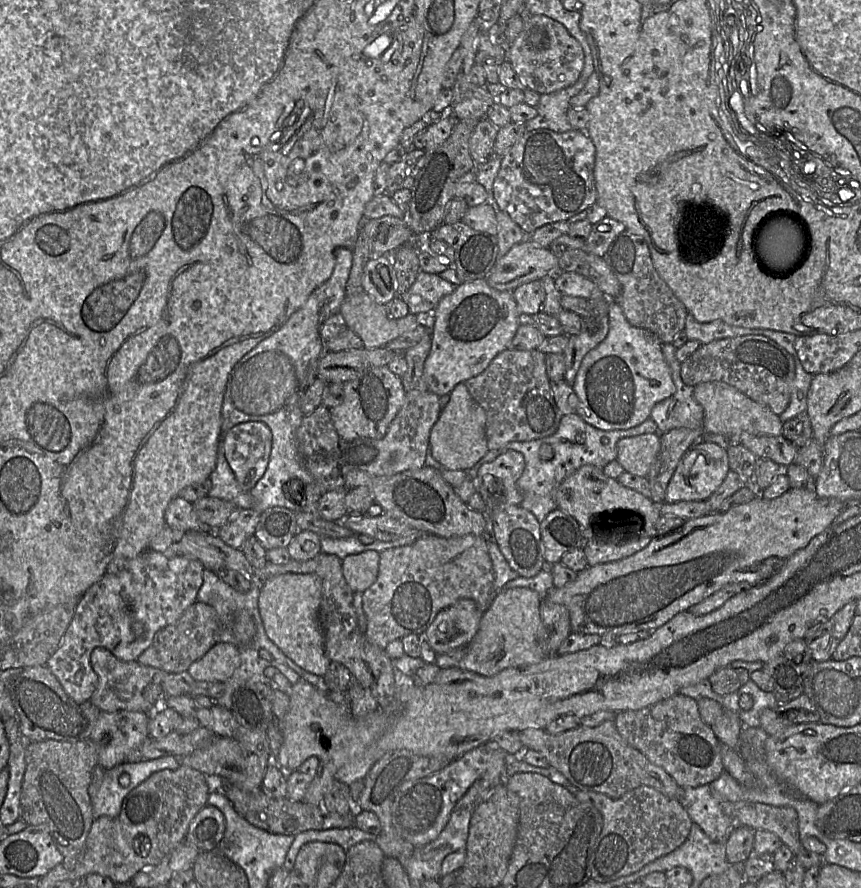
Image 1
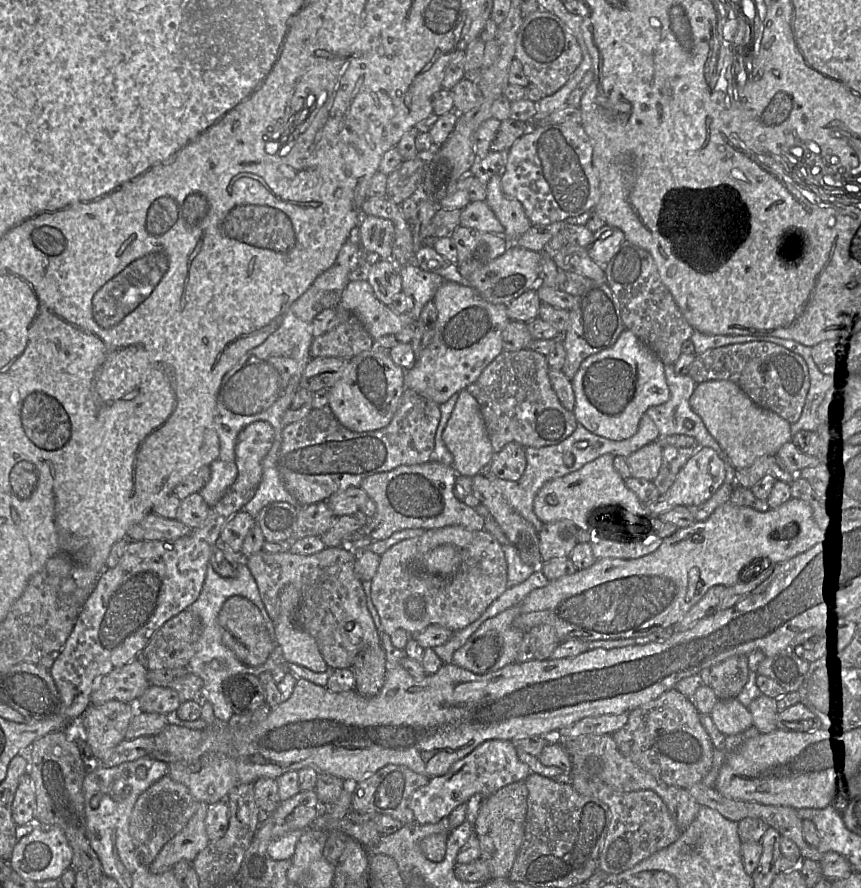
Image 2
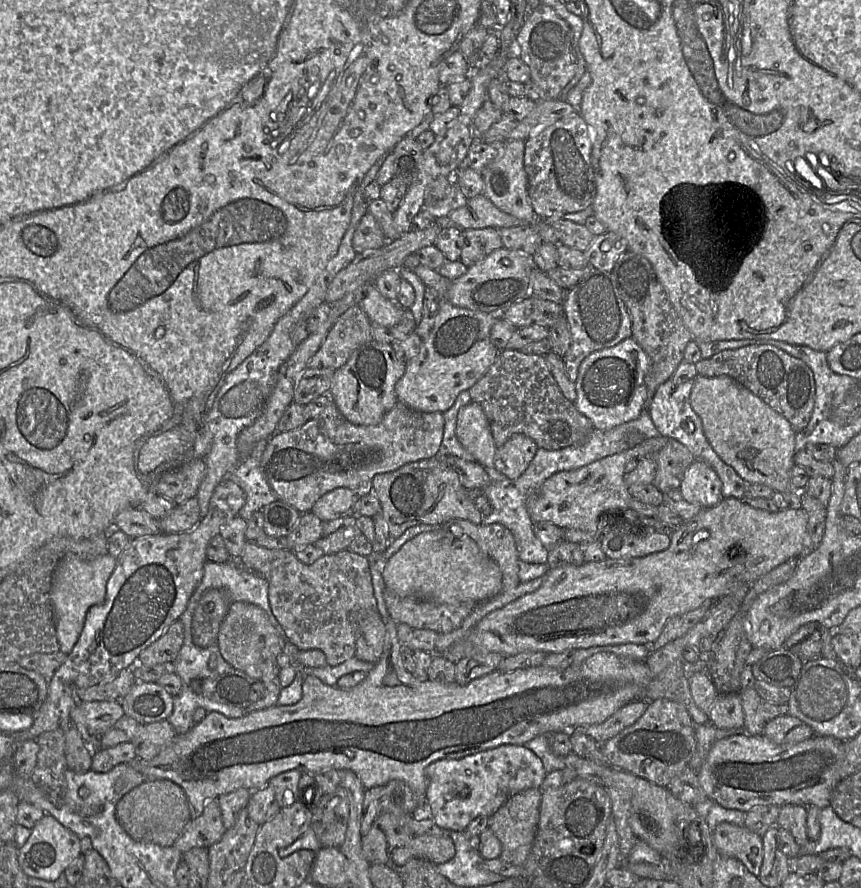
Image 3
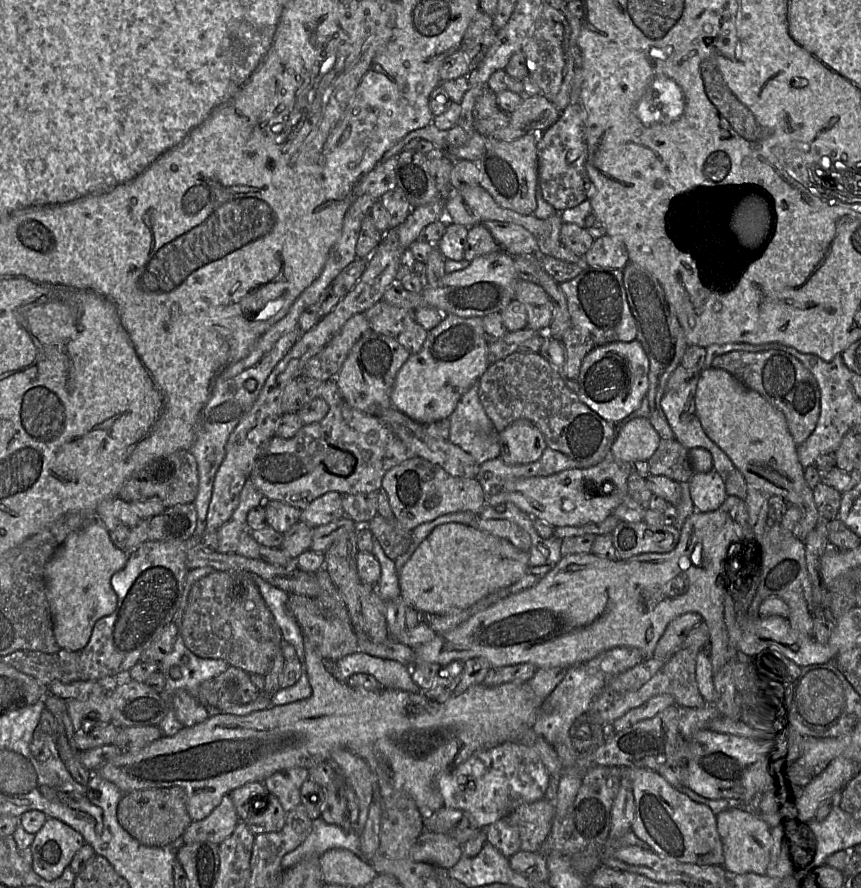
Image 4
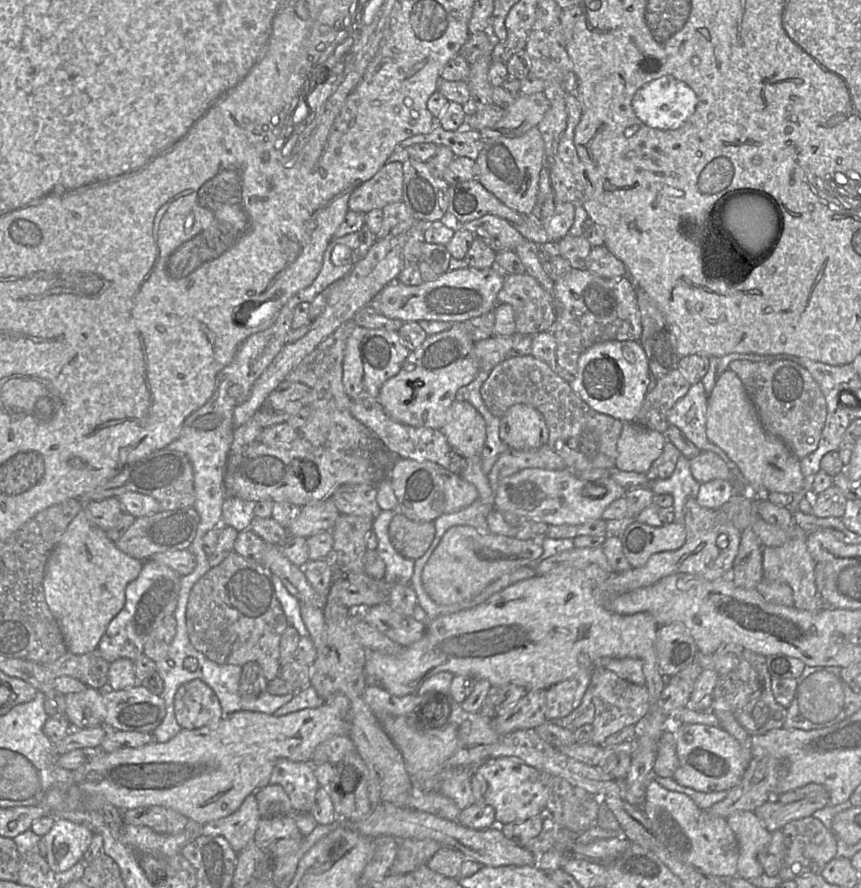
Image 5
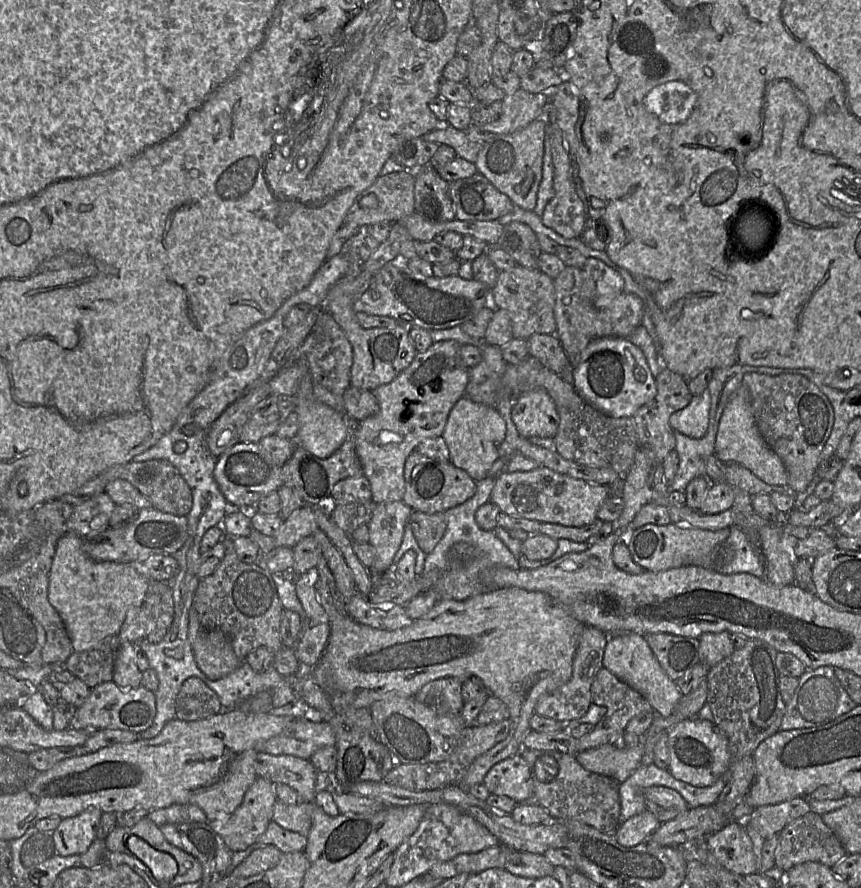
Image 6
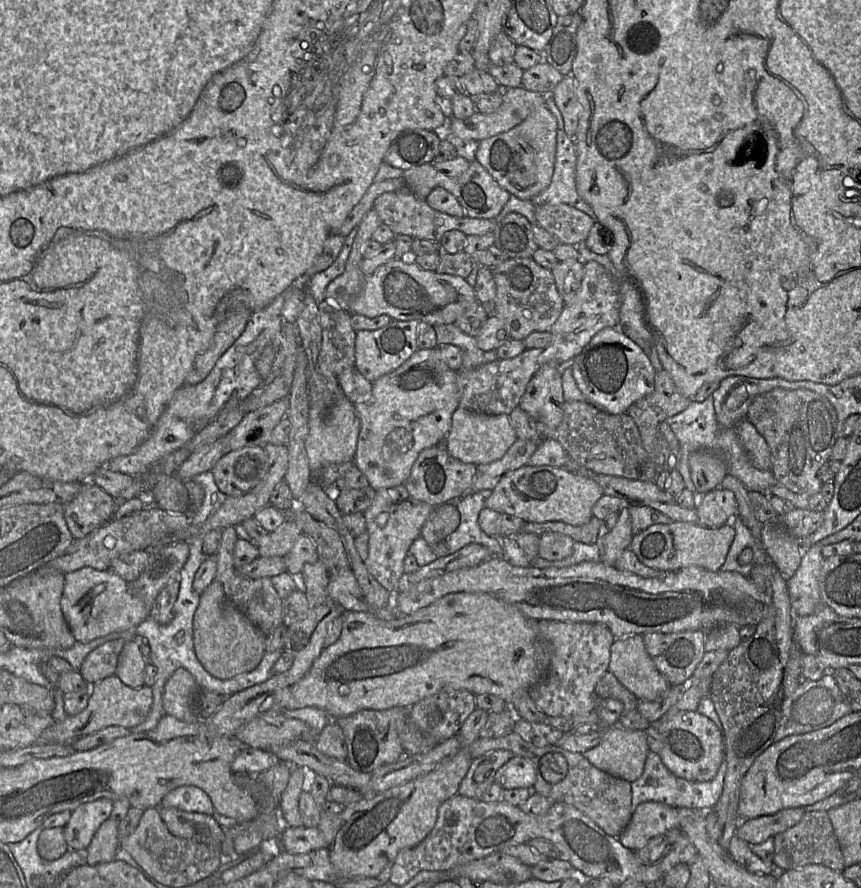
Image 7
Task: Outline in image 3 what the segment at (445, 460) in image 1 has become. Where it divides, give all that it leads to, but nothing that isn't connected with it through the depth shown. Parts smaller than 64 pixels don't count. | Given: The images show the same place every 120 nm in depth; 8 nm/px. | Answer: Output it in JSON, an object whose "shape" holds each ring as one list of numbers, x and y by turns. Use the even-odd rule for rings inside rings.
{"shape":[[471,401,457,415,456,436,462,446,483,467,493,467,497,447,482,407]]}

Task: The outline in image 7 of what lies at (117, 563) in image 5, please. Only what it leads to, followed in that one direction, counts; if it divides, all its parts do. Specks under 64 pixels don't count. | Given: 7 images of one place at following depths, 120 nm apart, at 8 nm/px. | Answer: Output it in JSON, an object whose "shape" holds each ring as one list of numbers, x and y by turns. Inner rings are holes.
{"shape":[[91,567,64,574,60,604,75,640,81,643,89,643,115,632,135,630,149,617,149,610,143,600,131,593,130,583,111,570]]}

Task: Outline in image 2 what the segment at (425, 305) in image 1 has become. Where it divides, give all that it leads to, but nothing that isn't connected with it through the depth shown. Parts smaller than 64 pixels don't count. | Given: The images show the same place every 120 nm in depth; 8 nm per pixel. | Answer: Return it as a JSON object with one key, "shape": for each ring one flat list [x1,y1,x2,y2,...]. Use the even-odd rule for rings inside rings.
{"shape":[[415,262,399,267,402,280,402,292,413,297,414,307,409,313,416,321,423,307,433,301,437,289,444,283,436,272,426,272]]}

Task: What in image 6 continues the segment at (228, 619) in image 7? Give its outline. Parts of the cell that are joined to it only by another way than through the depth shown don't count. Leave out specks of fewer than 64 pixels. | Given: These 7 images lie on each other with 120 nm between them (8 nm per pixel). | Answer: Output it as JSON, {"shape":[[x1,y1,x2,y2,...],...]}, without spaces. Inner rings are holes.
{"shape":[[193,608,189,612,188,636,199,669,211,680,227,676,244,662,236,656,230,637,219,629,204,629]]}

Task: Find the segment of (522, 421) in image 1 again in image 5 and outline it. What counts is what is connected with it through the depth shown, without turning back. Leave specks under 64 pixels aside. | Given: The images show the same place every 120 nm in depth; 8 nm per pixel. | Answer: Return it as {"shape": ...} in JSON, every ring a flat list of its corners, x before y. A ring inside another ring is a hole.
{"shape":[[534,356,507,357,495,366,481,387,481,397,488,410,501,418,515,404,526,404,537,409,544,417,549,430,548,446,555,451,573,472,593,468,614,467,617,458,617,442,624,422,612,416,599,413,584,402,571,388,570,384,559,377,547,363]]}

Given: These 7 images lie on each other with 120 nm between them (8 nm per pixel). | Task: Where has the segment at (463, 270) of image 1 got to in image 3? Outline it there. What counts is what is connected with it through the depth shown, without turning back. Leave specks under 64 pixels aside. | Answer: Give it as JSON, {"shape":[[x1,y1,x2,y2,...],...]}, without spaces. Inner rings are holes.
{"shape":[[496,228,462,230,460,261,471,267,483,260,494,250,503,247,501,235]]}

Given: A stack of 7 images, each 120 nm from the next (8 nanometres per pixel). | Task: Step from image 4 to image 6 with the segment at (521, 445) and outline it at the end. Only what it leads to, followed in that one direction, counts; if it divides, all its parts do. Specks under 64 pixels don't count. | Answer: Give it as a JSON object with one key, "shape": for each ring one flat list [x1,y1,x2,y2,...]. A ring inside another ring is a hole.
{"shape":[[535,388,518,396,513,402,511,419,520,436,554,438,559,415,553,399,542,388]]}

